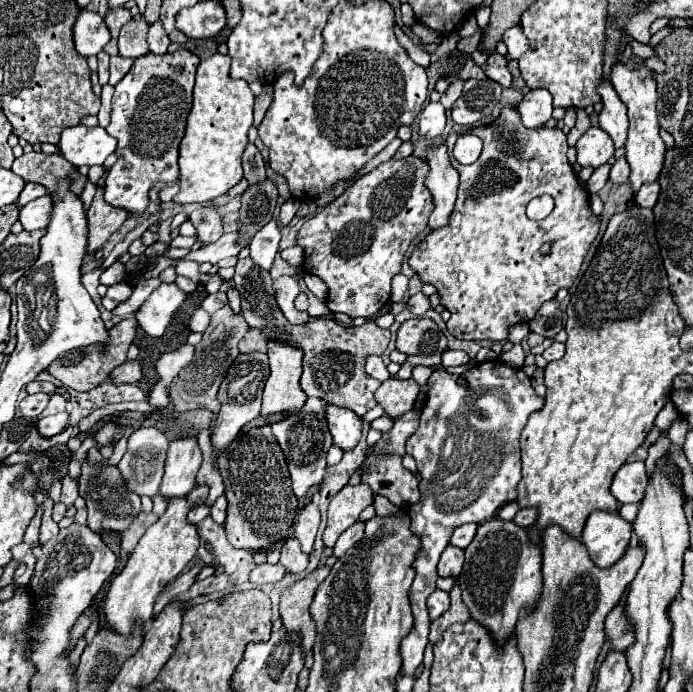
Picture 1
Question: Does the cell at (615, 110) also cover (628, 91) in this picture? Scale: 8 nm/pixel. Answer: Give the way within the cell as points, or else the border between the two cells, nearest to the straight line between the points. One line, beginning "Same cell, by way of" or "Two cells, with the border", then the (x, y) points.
Two cells, with the border (610, 82), (618, 93), (620, 100), (627, 106), (629, 126), (625, 146)

